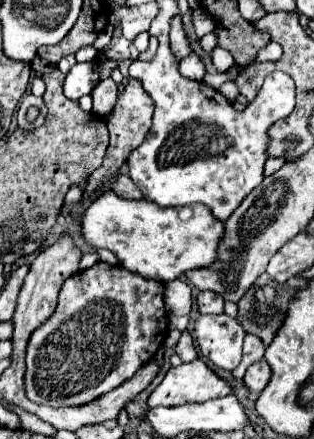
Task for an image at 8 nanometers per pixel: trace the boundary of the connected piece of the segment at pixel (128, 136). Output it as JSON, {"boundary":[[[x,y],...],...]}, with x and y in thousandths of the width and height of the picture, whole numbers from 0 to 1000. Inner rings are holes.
{"boundary":[[[417,180],[398,198],[398,207],[379,216],[373,239],[360,244],[360,257],[341,276],[341,294],[354,308],[347,335],[341,335],[341,353],[328,362],[328,376],[315,385],[303,385],[290,394],[290,403],[277,408],[277,431],[271,431],[271,449],[283,449],[334,408],[347,408],[354,399],[373,399],[379,380],[404,367],[404,353],[424,344],[424,335],[443,335],[443,326],[455,326],[475,289],[481,289],[481,262],[487,262],[487,230],[481,221],[462,212],[462,203],[449,198],[449,189],[436,180]]]}

